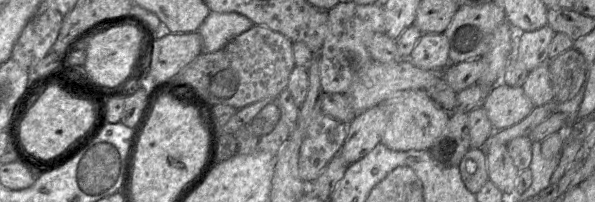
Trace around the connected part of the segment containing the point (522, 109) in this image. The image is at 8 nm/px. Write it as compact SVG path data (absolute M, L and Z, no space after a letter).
M503 82L489 91L483 103L495 131L518 124L533 111L534 107L522 87L512 87Z

